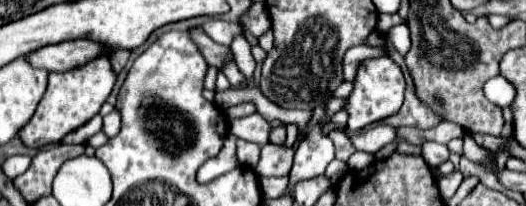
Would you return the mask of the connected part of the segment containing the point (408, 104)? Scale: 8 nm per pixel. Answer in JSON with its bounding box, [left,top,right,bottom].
[384,39,442,130]

